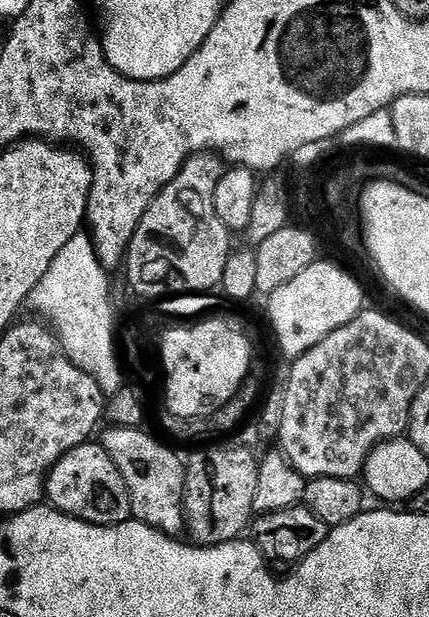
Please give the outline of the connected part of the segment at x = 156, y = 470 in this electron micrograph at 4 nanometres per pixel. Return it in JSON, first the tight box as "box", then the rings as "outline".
{"box":[101,428,187,537],"outline":[[[105,428],[102,429],[101,443],[109,458],[113,458],[117,470],[121,470],[121,478],[125,478],[132,517],[167,536],[182,537],[185,532],[183,487],[187,473],[184,457],[158,444],[143,428]]]}

